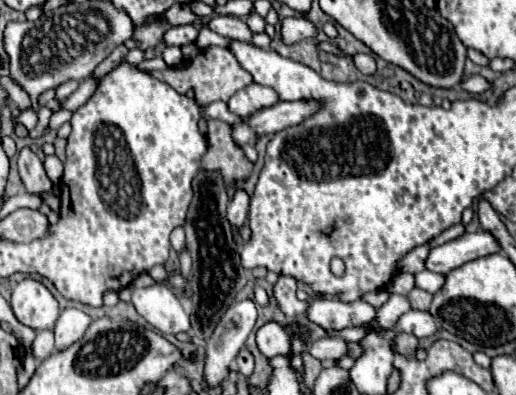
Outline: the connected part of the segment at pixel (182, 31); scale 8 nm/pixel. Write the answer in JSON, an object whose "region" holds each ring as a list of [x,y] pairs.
{"region":[[[172,26],[164,32],[164,44],[166,46],[184,46],[194,42],[198,36],[198,30],[194,26]]]}

